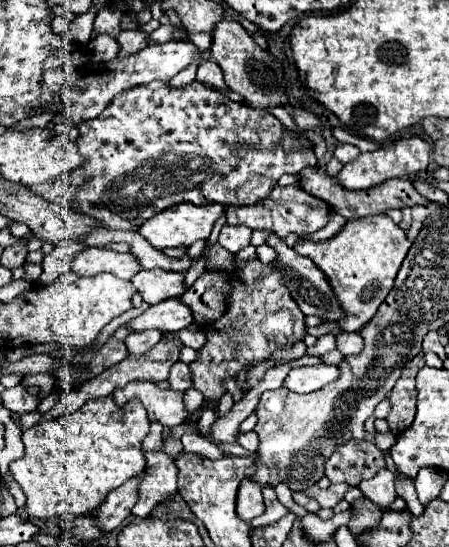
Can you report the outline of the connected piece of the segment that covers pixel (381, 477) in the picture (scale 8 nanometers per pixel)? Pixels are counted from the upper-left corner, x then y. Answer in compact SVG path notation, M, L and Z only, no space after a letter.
M387 469L379 471L373 479L363 481L363 483L359 485L359 489L361 489L363 495L365 495L371 503L375 503L379 509L387 509L387 507L395 501L395 497L397 497L395 485L393 485L393 473L389 473Z

